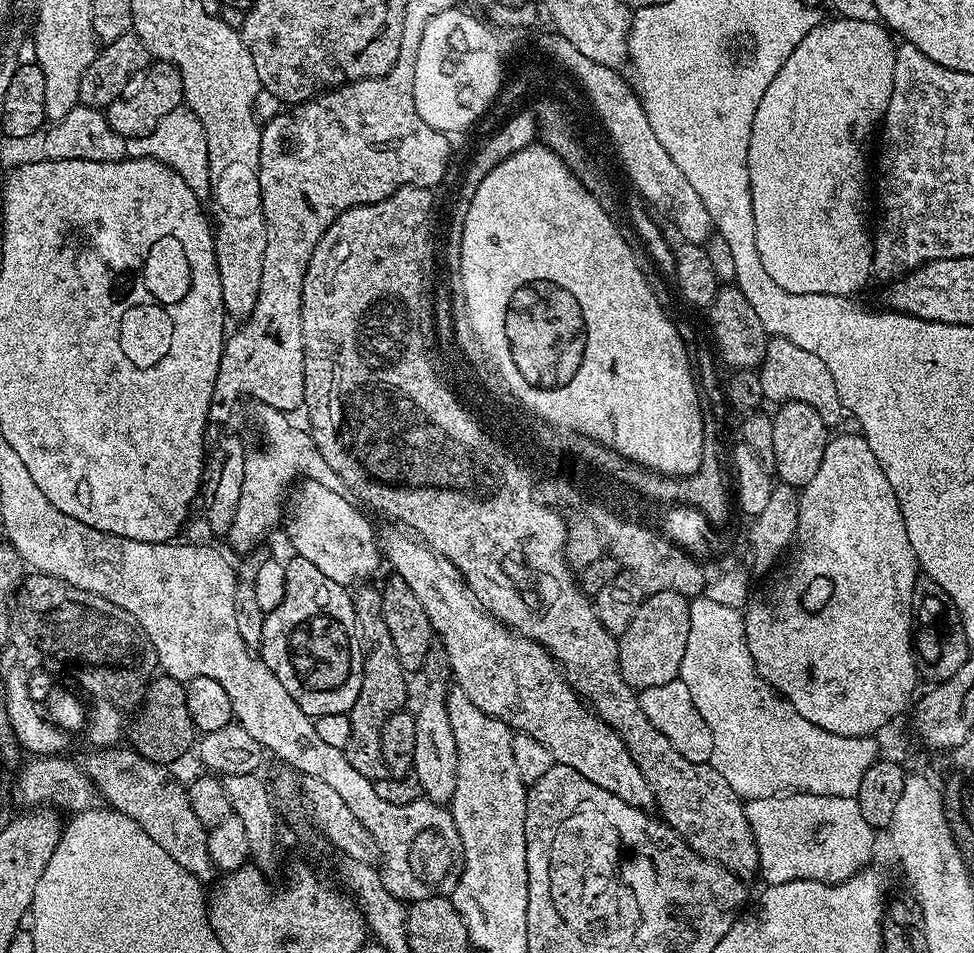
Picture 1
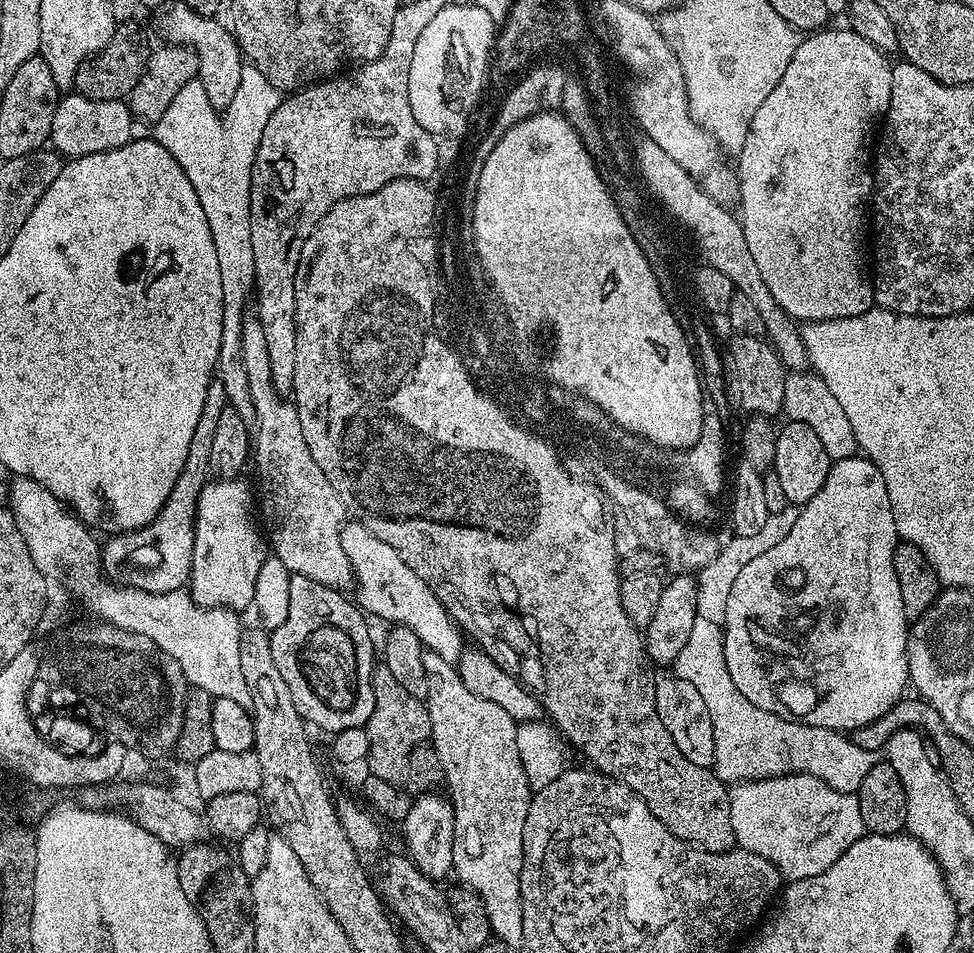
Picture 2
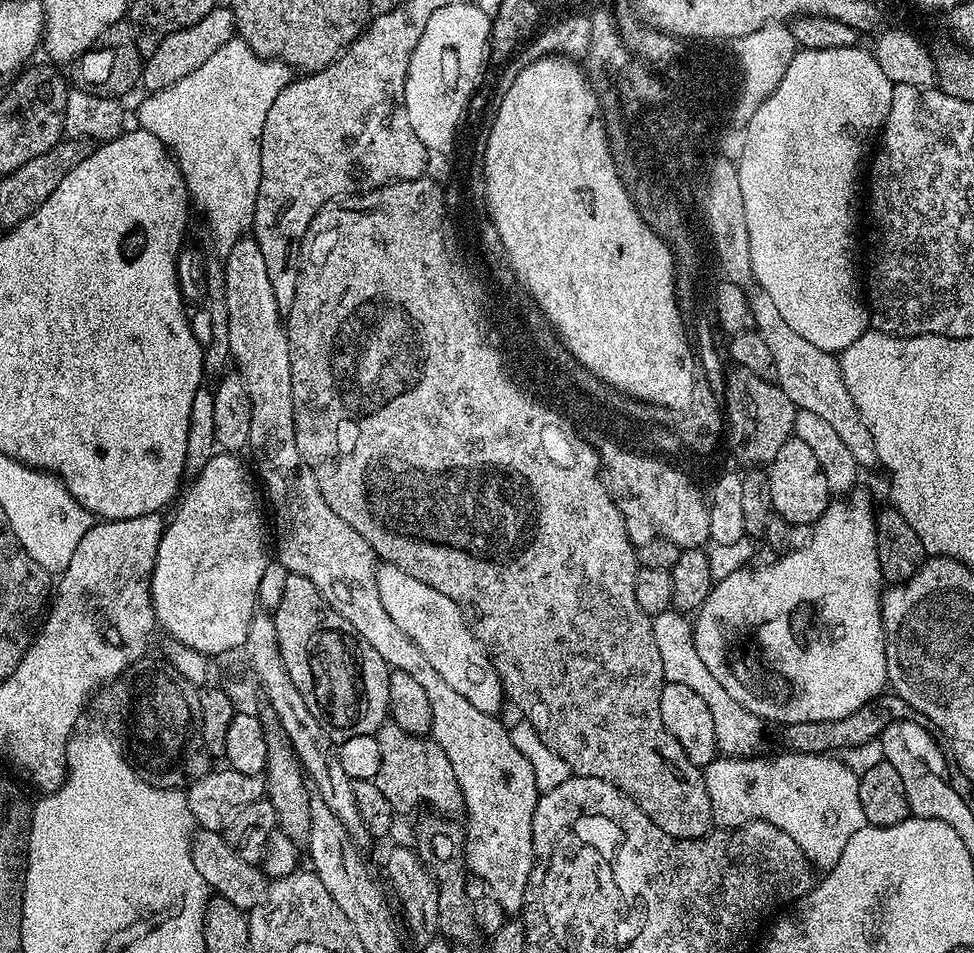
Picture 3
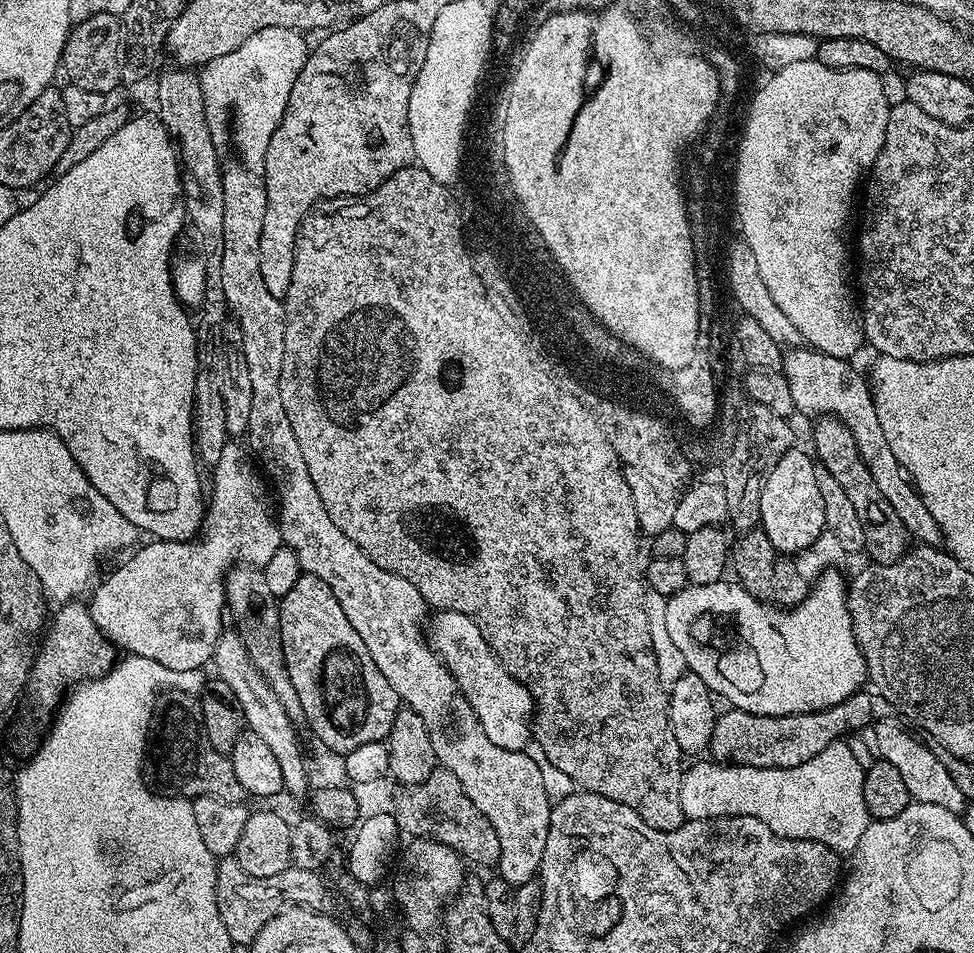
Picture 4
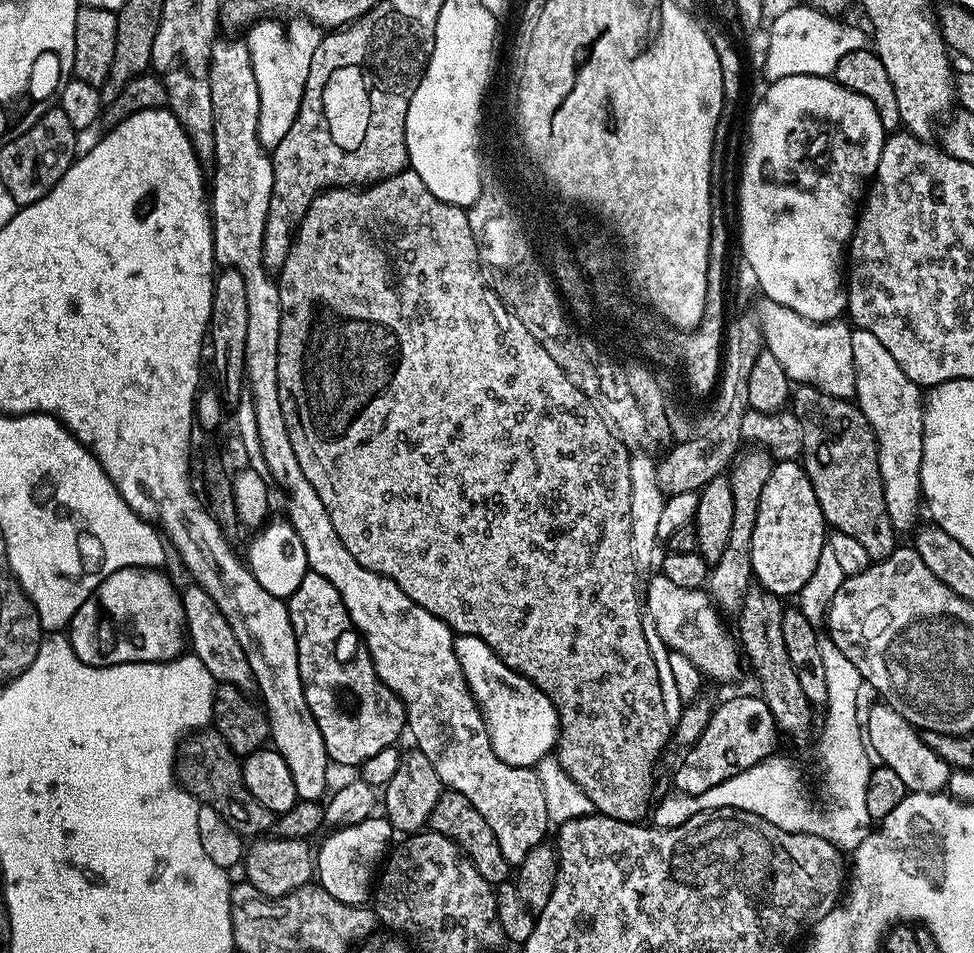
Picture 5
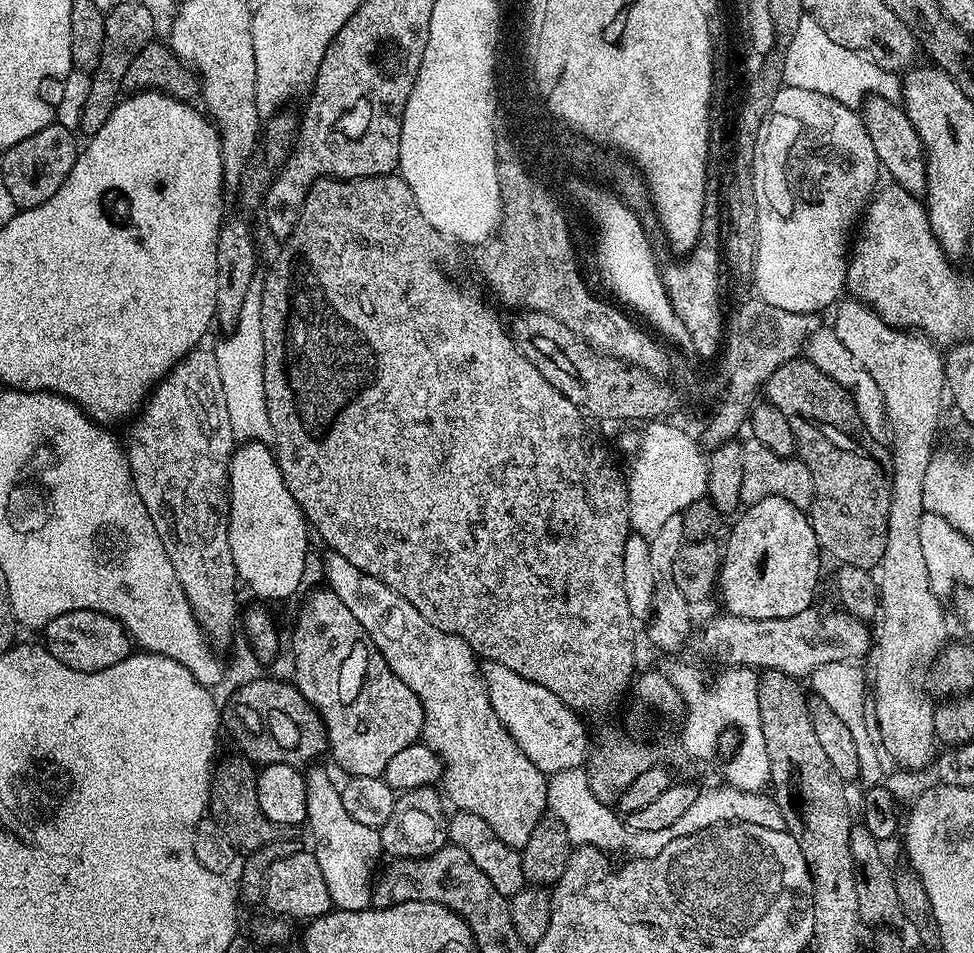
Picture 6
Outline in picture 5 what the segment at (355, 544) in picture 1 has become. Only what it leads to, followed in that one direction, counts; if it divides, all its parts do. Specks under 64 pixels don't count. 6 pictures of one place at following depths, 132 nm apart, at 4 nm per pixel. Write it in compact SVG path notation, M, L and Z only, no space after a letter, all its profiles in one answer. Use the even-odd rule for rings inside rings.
M457 635L454 639L454 654L458 658L458 666L462 666L464 681L468 683L468 689L480 707L494 754L498 754L502 762L519 768L535 768L543 756L553 755L556 739L560 737L560 715L558 710L554 710L554 702L550 702L548 695L538 690L534 682L518 675L513 668L508 668L506 662L502 662L502 658L498 658L498 654L486 646L486 642L482 642L482 638Z

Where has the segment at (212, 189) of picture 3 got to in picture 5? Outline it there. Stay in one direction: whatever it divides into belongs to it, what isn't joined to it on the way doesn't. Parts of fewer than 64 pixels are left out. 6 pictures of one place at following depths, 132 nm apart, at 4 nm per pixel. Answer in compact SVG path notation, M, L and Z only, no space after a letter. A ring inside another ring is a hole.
M265 18L247 29L250 62L254 66L254 78L258 78L258 138L263 148L276 148L286 138L290 126L294 126L294 118L298 118L302 106L306 78L310 78L310 62L314 62L314 50L318 50L321 39L321 29L303 18L292 18L287 23L280 18Z

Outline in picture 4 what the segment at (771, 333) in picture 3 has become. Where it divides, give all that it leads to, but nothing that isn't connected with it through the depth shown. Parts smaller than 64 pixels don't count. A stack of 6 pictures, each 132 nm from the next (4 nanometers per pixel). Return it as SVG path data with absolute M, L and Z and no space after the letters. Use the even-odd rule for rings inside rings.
M807 346L799 347L793 352L785 351L782 356L782 371L790 386L790 398L794 398L796 412L811 418L832 416L843 422L850 434L854 434L858 454L862 454L862 462L866 462L870 478L874 478L874 486L882 490L890 507L896 511L898 518L902 518L902 526L906 526L909 537L924 546L939 545L942 537L938 522L934 522L934 514L926 510L926 502L922 502L916 493L915 484L901 468L898 458L894 458L890 442L886 442L886 434L882 434L882 422L878 422L878 410L872 401L869 381L865 377L863 380L847 360L822 354Z

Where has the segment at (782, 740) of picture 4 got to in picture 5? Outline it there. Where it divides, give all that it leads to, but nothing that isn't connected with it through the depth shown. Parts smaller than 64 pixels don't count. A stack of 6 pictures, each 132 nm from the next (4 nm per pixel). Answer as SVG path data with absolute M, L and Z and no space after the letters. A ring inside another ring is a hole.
M759 695L732 696L717 703L698 742L683 753L684 761L676 768L675 791L697 796L734 774L742 774L742 770L750 770L750 766L761 764L775 753L772 751L780 738L782 732L776 727L774 714Z

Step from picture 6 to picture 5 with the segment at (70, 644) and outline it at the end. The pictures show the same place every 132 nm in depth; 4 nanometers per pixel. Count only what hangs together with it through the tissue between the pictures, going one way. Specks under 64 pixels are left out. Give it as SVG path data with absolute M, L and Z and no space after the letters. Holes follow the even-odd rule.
M123 568L102 586L95 596L86 598L82 606L68 623L66 635L72 643L74 654L83 664L105 668L115 664L160 664L163 660L175 660L186 648L186 625L184 623L184 602L181 593L163 576L163 571L147 568Z

